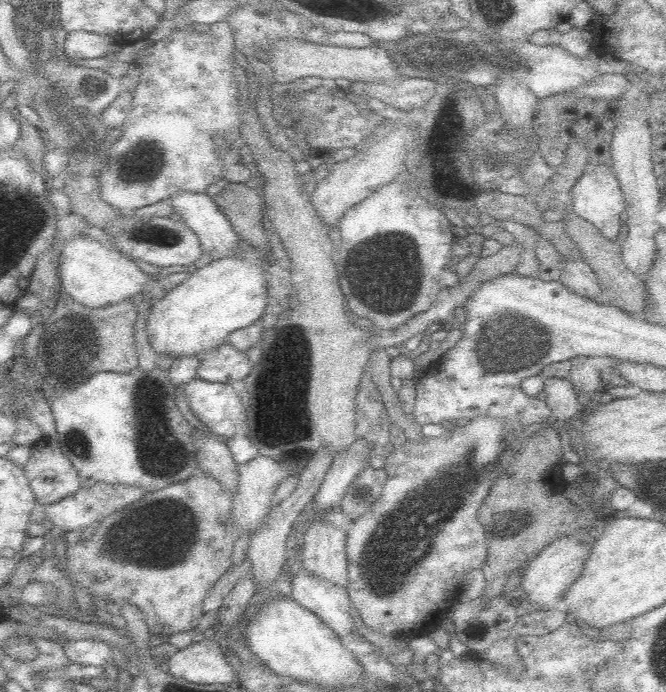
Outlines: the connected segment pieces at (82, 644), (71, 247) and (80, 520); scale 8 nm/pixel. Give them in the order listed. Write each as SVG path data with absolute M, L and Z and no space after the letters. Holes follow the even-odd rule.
M70 640L62 644L66 650L66 656L72 664L80 666L100 666L106 668L112 664L114 648L102 640Z
M98 234L68 240L62 246L60 266L58 266L62 292L66 296L74 298L76 302L80 302L84 306L92 306L92 308L126 300L126 298L134 296L136 292L140 292L146 282L154 280L154 276L142 272L136 266L136 262L132 262L126 254L122 254L120 250L110 250L110 248L102 246L100 242L104 242L104 240ZM90 238L98 238L98 240L94 242Z
M98 482L92 488L82 488L78 490L74 496L68 496L60 502L54 502L50 506L46 506L46 518L50 522L54 522L58 528L62 528L62 532L84 532L88 526L98 526L102 522L102 518L118 512L120 508L130 506L132 502L140 500L146 492L142 488L136 486L126 486L126 484L106 484L106 482Z

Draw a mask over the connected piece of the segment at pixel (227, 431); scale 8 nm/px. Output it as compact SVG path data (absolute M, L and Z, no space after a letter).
M192 380L186 386L182 386L186 390L182 390L180 396L186 398L190 412L194 416L198 416L198 420L204 424L204 428L208 428L212 432L212 436L218 436L222 440L228 440L240 432L248 432L246 426L246 412L242 408L242 400L236 394L236 386L234 384L220 384L220 382L206 382L206 380Z

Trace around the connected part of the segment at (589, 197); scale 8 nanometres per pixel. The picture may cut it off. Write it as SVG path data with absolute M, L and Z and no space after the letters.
M598 164L598 166L590 166L586 170L586 174L578 180L578 184L574 186L574 190L570 192L570 206L574 206L572 210L592 222L606 238L610 240L620 240L622 238L622 232L620 232L620 214L624 212L626 204L624 204L624 192L622 192L622 186L620 186L620 180L616 180L616 176L610 172L610 166L604 166L604 164Z

